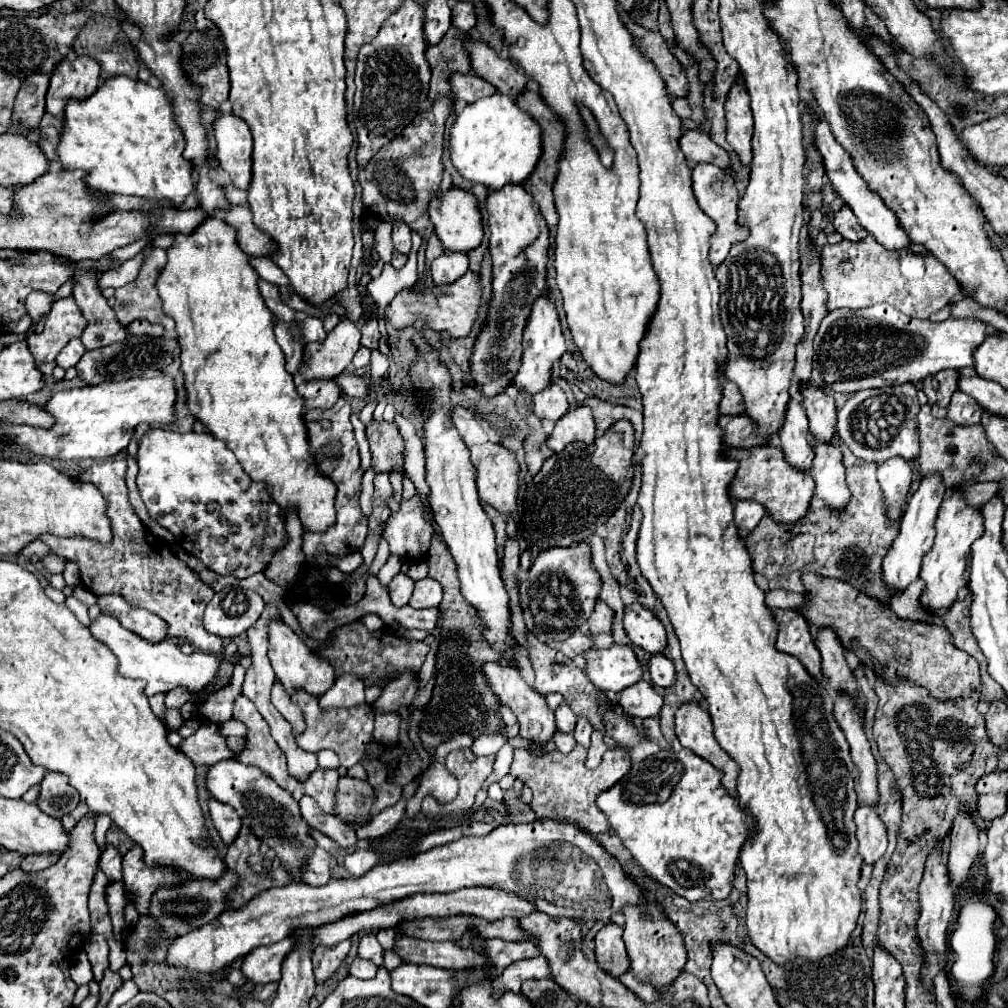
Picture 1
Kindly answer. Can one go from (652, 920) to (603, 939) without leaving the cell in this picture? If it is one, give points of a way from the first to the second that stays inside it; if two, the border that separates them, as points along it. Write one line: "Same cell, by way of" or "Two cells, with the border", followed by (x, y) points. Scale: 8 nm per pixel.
Two cells, with the border (624, 929), (623, 941), (625, 942), (626, 950), (630, 959), (630, 969)

